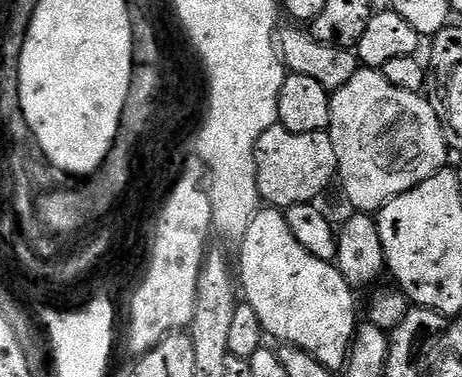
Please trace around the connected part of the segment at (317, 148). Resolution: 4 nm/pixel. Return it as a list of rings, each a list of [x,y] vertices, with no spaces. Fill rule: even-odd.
[[[279,125],[270,127],[254,148],[254,164],[260,199],[280,210],[316,201],[338,175],[337,152],[328,131],[301,135]]]

